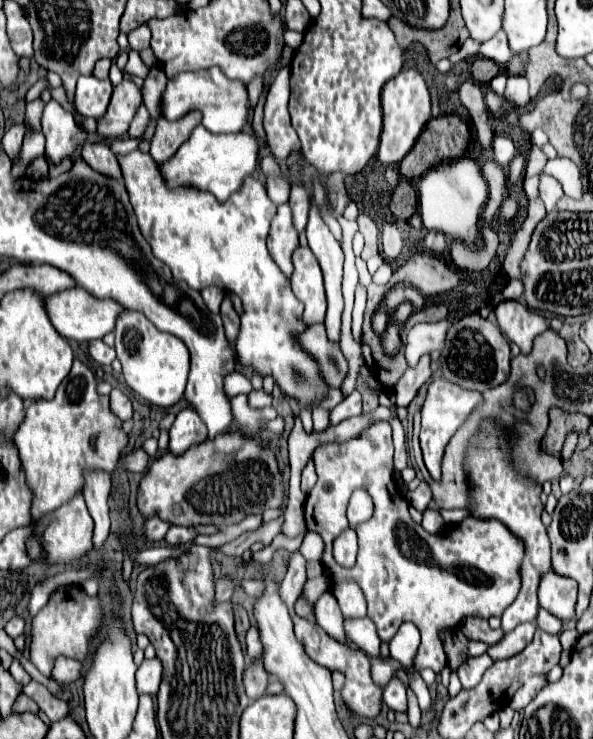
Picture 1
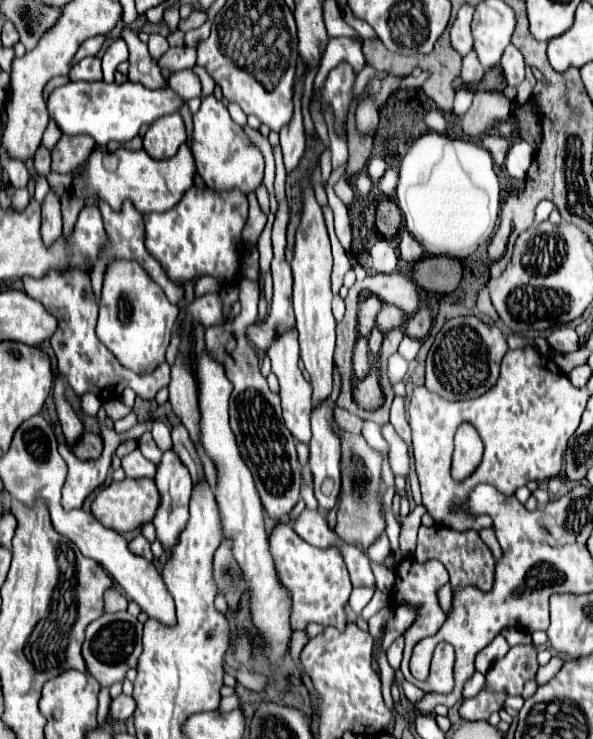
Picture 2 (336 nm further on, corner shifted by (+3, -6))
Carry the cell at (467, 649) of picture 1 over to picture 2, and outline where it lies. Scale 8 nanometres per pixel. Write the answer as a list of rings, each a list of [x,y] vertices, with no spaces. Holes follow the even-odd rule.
[[[506,628],[506,630],[502,630],[502,636],[508,640],[510,646],[514,646],[514,644],[530,644],[532,642],[530,632],[524,632],[524,630],[518,630],[518,628]]]

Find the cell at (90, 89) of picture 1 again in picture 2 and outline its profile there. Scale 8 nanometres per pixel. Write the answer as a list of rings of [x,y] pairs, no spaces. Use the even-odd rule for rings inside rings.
[[[68,82],[50,94],[48,112],[64,134],[90,134],[96,144],[106,146],[112,140],[128,142],[130,138],[138,136],[138,130],[144,124],[152,124],[166,114],[178,112],[182,104],[184,100],[174,94],[170,86],[150,90],[134,82]]]

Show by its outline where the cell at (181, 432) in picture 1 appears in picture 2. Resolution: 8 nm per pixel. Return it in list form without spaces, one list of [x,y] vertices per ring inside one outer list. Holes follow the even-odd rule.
[[[168,450],[168,452],[164,452],[160,464],[156,466],[154,482],[158,486],[162,504],[160,504],[152,524],[156,526],[156,534],[158,534],[158,540],[162,542],[164,550],[170,550],[178,542],[178,534],[182,532],[182,528],[186,526],[186,520],[188,520],[188,500],[190,500],[190,494],[192,494],[190,472],[186,470],[186,466],[182,466],[182,460],[178,458],[178,454]]]

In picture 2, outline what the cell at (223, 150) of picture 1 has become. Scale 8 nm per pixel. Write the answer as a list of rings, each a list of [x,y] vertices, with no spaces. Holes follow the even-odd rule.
[[[182,144],[176,152],[174,158],[168,160],[154,160],[146,154],[146,150],[116,150],[116,152],[102,152],[102,150],[94,150],[86,162],[86,170],[82,176],[78,176],[74,180],[74,192],[80,196],[92,196],[96,194],[98,198],[106,200],[114,210],[120,210],[122,200],[132,200],[132,204],[136,206],[138,212],[166,212],[170,208],[174,208],[180,200],[182,194],[186,190],[190,190],[194,186],[194,176],[196,176],[196,162],[192,156],[192,150],[188,144]]]

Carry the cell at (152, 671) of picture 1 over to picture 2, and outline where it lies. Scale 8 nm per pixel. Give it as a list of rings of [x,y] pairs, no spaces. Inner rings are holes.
[[[120,694],[118,698],[112,700],[112,706],[110,706],[110,718],[112,720],[126,720],[128,716],[132,716],[136,710],[136,702],[132,696],[126,696],[126,694]]]

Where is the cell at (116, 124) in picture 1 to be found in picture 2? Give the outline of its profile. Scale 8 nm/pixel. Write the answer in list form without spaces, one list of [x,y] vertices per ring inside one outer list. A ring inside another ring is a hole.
[[[80,134],[80,136],[62,136],[58,144],[52,148],[52,172],[72,172],[76,166],[82,166],[94,150],[94,138]]]

